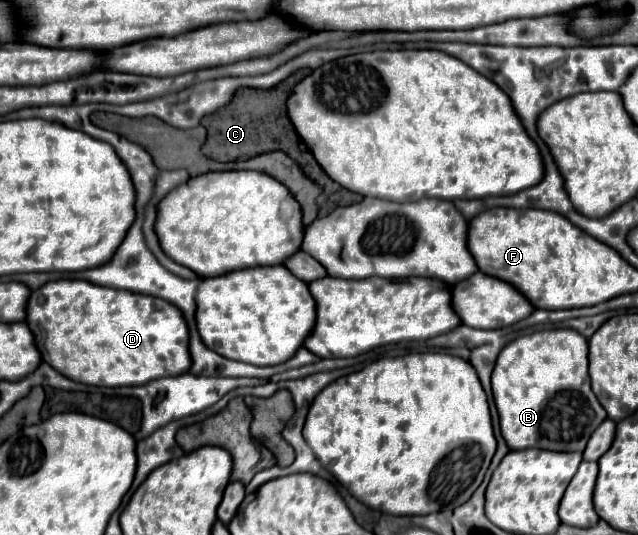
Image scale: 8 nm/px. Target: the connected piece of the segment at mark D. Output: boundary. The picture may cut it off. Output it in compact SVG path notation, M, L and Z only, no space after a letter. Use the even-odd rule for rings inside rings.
M57 280L57 282L47 282L45 286L33 290L29 304L27 304L27 324L29 328L35 328L35 336L37 336L37 348L41 350L41 356L47 364L51 364L57 372L61 372L63 376L83 382L83 384L91 384L91 386L137 386L137 384L145 384L149 380L157 380L163 376L181 376L185 372L189 372L189 328L185 318L181 316L181 310L161 298L155 296L147 296L147 294L135 294L135 292L125 292L125 290L115 290L115 288L105 288L105 286L97 286L93 282L87 280ZM39 324L45 330L45 338L43 338L43 348L41 348L41 330Z

